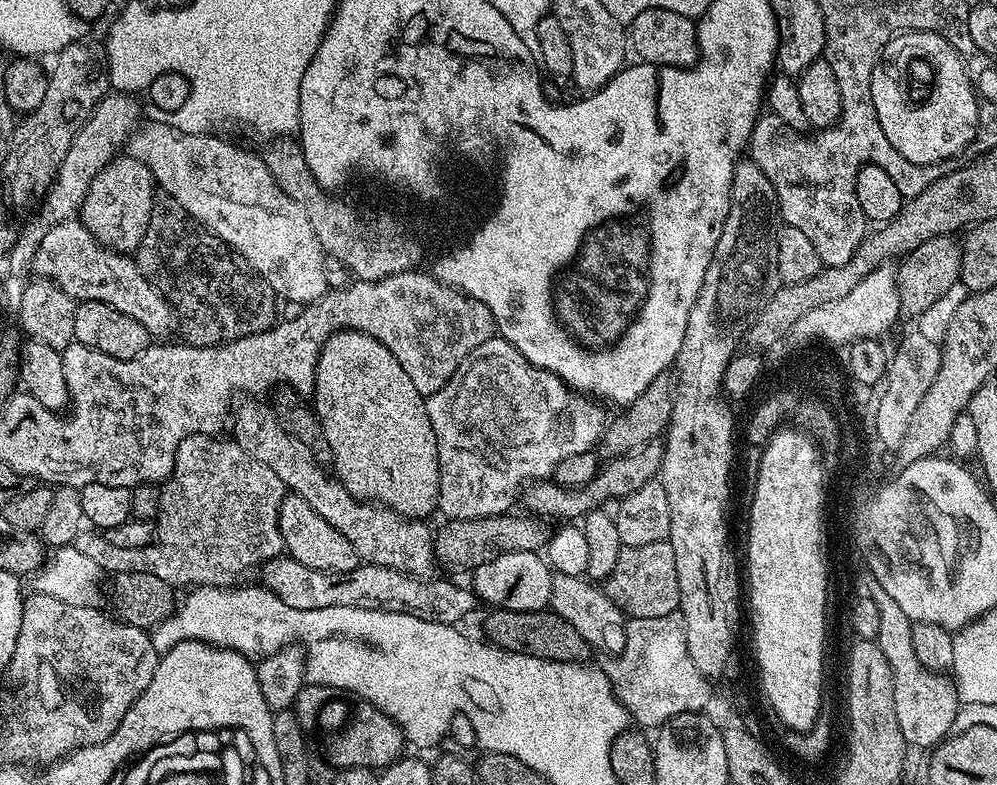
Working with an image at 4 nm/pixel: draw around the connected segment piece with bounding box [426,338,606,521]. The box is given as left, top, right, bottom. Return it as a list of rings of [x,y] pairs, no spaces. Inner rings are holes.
[[[493,338],[476,347],[468,360],[461,364],[456,375],[427,397],[427,406],[438,404],[438,398],[440,404],[445,404],[440,428],[432,429],[438,442],[440,459],[438,508],[441,513],[444,511],[448,515],[446,517],[449,521],[505,515],[511,509],[508,507],[518,500],[516,491],[519,493],[529,482],[551,477],[566,454],[591,449],[592,440],[601,439],[606,419],[600,413],[599,403],[594,402],[591,408],[560,408],[564,416],[571,416],[572,424],[568,424],[568,420],[564,420],[564,424],[556,424],[556,420],[552,420],[552,416],[556,416],[556,408],[552,408],[552,412],[548,412],[548,408],[540,408],[540,404],[544,404],[540,388],[544,388],[544,392],[552,392],[552,396],[560,396],[560,390],[564,386],[558,377],[548,380],[548,384],[540,384],[542,371],[542,368],[533,368],[514,346],[510,346],[505,340]]]

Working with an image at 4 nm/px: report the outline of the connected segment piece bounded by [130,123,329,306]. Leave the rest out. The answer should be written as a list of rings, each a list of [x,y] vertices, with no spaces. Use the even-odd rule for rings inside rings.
[[[145,123],[130,141],[131,155],[152,171],[153,181],[164,187],[179,204],[203,224],[219,240],[225,240],[238,255],[245,256],[250,266],[275,290],[277,297],[300,302],[305,306],[321,300],[329,291],[324,269],[325,253],[316,240],[310,226],[310,218],[294,198],[290,198],[278,186],[272,169],[260,156],[219,140],[216,134],[190,134],[179,126]]]

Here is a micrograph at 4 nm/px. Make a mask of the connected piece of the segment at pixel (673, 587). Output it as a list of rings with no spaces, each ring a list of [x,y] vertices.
[[[667,539],[641,548],[624,548],[614,570],[603,581],[604,593],[610,597],[624,613],[636,622],[664,622],[671,612],[680,606],[678,590],[678,566],[674,550]]]

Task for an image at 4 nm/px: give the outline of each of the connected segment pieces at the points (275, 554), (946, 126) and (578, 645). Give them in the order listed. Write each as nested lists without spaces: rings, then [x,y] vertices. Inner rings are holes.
[[[200,433],[188,435],[179,443],[175,452],[175,468],[161,487],[160,510],[156,519],[157,541],[138,549],[120,548],[95,529],[83,528],[72,546],[93,559],[102,572],[110,572],[112,576],[150,573],[173,588],[233,587],[239,581],[240,574],[252,566],[281,557],[286,548],[280,526],[281,504],[288,495],[285,484],[274,470],[258,462],[240,444],[220,438],[214,434]]]
[[[906,32],[893,36],[874,66],[870,94],[874,102],[874,114],[878,114],[878,122],[882,126],[882,134],[890,138],[890,146],[894,146],[894,150],[898,150],[898,154],[902,154],[902,158],[906,158],[911,164],[937,166],[936,164],[942,163],[943,160],[958,155],[975,136],[977,139],[978,129],[981,127],[977,89],[969,79],[961,54],[953,50],[950,42],[939,37],[938,34]],[[919,56],[932,63],[936,77],[932,80],[932,93],[929,94],[928,101],[918,105],[917,108],[912,108],[907,94],[904,93],[904,71],[907,70],[908,63],[918,59]]]
[[[498,608],[489,613],[484,620],[484,632],[495,647],[502,648],[505,652],[517,652],[563,664],[587,661],[590,646],[586,638],[582,638],[582,634],[578,634],[578,630],[574,630],[574,626],[570,626],[570,622],[566,622],[566,618],[562,618],[557,612],[511,612]]]

